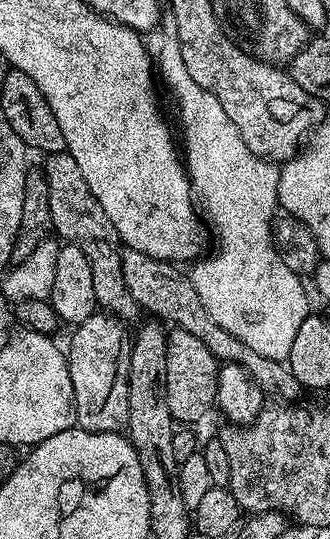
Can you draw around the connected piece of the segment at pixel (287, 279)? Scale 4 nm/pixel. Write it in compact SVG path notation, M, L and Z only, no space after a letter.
M172 18L166 19L164 21L163 29L164 28L165 28L165 33L163 33L161 36L161 49L159 49L158 52L155 52L155 64L156 64L156 67L159 69L160 79L162 76L162 78L165 79L167 83L169 83L170 90L173 91L175 95L177 95L177 108L179 111L181 111L181 128L183 131L185 131L185 148L183 144L183 163L189 173L191 187L195 193L196 199L199 201L200 207L203 209L203 212L204 212L203 207L205 207L205 212L207 215L209 215L210 222L213 223L213 232L215 235L217 235L217 249L215 249L214 252L211 253L210 256L206 258L206 260L204 260L204 258L198 259L196 263L192 265L192 268L193 267L194 268L193 268L193 272L191 271L191 279L193 281L193 285L195 286L195 294L199 294L199 298L203 302L203 306L207 310L207 314L211 318L217 320L219 322L219 326L223 326L223 330L227 330L231 334L235 334L235 338L239 338L241 341L243 341L244 344L246 344L247 346L251 346L251 350L255 350L255 354L263 354L263 358L271 358L272 360L280 360L282 362L288 361L289 355L291 354L291 345L295 343L295 333L298 332L299 326L303 326L303 322L307 319L307 317L309 317L309 315L311 315L311 308L309 308L309 296L307 293L305 293L304 286L301 285L301 282L303 282L302 277L300 275L293 273L291 270L289 270L287 266L285 266L283 262L280 260L280 254L277 251L277 249L274 247L273 238L271 235L271 225L279 212L279 205L277 201L277 191L279 190L280 174L278 172L278 169L279 169L278 165L268 160L264 160L261 157L256 157L255 154L253 154L251 150L247 148L247 145L244 139L240 137L239 130L237 130L235 126L232 124L231 120L227 118L226 111L223 110L222 106L220 106L219 102L214 98L212 93L207 89L201 89L198 82L195 82L194 78L191 78L190 71L187 70L186 63L183 62L183 53L180 50L180 42L176 32L176 23L173 21Z

